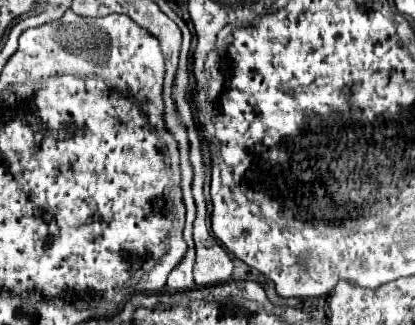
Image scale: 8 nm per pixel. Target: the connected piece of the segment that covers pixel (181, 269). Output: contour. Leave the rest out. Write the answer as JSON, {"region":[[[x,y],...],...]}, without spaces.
{"region":[[[191,244],[187,248],[187,254],[183,258],[183,262],[179,262],[175,266],[175,270],[171,270],[169,278],[167,278],[167,286],[171,290],[191,290],[195,288],[195,282],[193,282],[193,262],[195,262],[195,246]]]}

